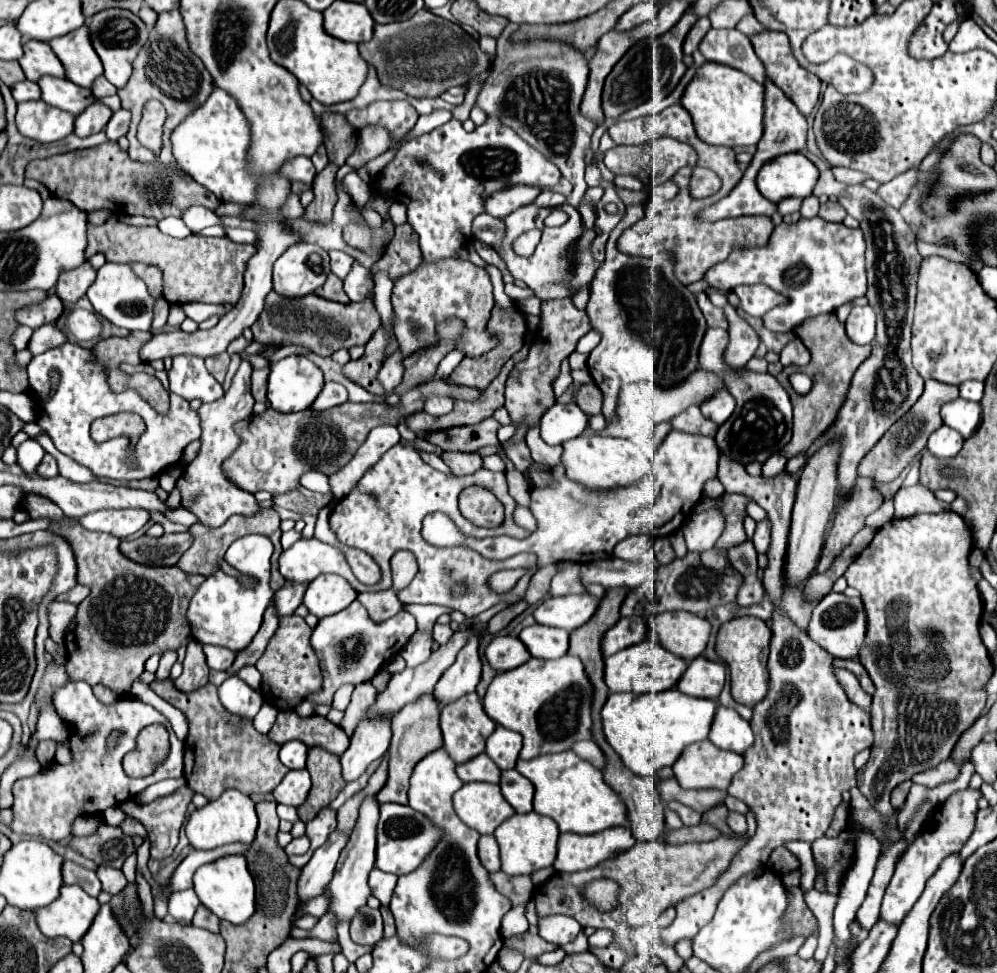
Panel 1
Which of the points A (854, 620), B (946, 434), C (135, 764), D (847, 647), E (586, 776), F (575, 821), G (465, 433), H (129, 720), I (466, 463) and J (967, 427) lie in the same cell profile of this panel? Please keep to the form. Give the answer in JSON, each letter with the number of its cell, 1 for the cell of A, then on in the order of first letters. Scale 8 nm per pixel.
{"A":1,"B":2,"C":3,"D":1,"E":4,"F":4,"G":5,"H":6,"I":7,"J":8}

